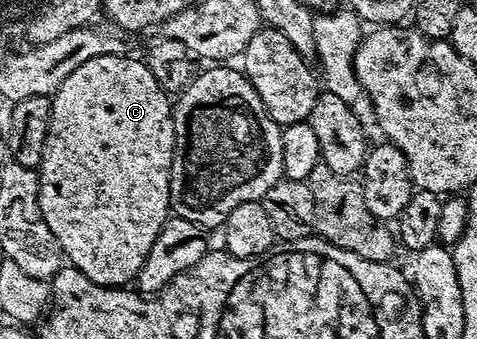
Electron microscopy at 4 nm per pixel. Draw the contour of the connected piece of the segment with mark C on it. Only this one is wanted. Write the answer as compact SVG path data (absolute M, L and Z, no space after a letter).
M110 54L97 56L93 60L85 60L77 72L73 72L61 88L51 98L51 123L47 133L47 143L43 149L43 161L39 163L39 207L43 213L45 224L49 224L49 232L63 249L64 259L70 265L76 266L89 280L99 286L108 288L123 288L134 283L139 277L139 270L149 256L149 248L157 240L161 228L166 224L171 209L171 161L175 155L175 120L173 117L173 102L166 90L157 84L153 72L149 72L146 61L139 62L132 56Z

